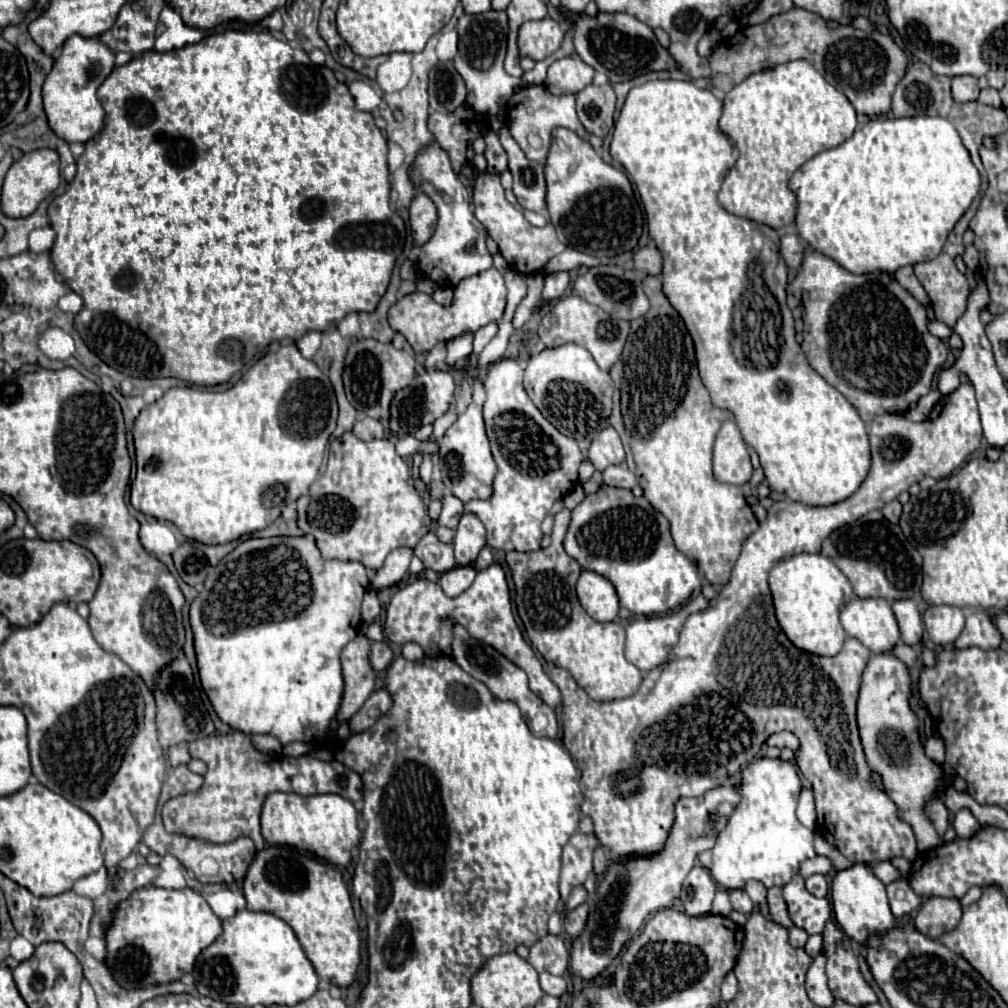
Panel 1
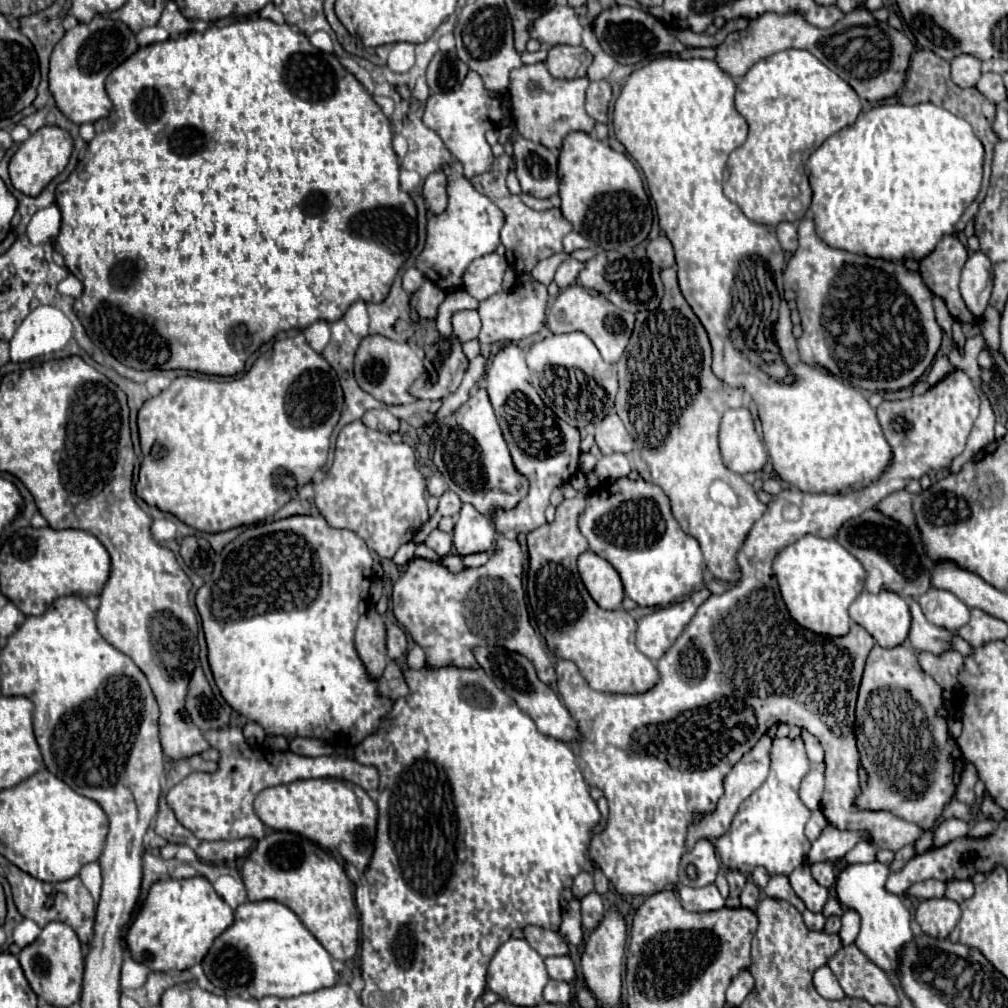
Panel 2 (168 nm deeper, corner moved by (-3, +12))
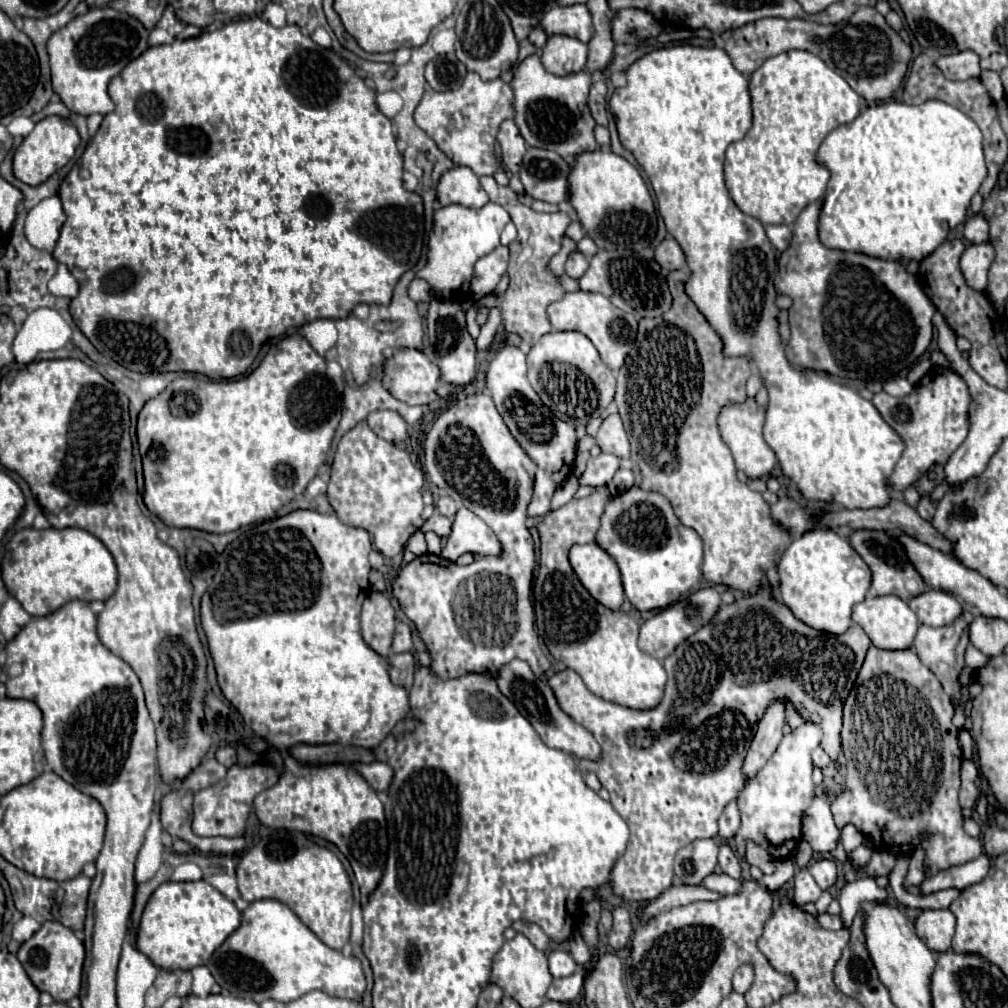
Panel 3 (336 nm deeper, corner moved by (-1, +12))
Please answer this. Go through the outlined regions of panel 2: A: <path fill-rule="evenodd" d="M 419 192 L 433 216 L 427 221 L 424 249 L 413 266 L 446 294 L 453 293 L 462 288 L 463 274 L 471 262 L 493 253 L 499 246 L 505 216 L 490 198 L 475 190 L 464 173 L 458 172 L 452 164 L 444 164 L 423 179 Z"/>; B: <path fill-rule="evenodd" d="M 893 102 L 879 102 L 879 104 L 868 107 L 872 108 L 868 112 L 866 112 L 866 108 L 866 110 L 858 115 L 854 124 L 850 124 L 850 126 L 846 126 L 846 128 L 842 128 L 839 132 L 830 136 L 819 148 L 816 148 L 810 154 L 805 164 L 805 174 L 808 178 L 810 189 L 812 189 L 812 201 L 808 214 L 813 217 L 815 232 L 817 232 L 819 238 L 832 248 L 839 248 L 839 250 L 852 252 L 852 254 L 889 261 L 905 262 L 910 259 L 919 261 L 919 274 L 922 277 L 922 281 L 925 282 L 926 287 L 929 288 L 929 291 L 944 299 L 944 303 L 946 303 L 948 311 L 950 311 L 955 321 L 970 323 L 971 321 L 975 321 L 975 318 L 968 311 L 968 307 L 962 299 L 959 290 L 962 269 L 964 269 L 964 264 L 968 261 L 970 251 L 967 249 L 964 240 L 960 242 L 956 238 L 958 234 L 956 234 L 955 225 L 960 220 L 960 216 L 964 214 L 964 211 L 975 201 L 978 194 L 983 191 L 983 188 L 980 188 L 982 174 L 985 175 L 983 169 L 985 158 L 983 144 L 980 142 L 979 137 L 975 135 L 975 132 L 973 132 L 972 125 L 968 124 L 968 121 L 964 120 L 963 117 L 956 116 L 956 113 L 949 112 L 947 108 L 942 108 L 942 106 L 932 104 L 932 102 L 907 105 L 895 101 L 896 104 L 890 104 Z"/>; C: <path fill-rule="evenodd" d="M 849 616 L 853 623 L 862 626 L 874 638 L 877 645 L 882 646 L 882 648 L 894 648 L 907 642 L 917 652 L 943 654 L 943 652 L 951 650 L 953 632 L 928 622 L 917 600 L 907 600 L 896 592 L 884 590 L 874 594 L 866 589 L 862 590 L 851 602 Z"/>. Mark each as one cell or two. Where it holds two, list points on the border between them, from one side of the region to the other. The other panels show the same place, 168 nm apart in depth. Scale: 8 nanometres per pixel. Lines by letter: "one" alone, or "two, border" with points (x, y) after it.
A: two, border (442, 169), (446, 177), (446, 206), (440, 213), (433, 215)
B: two, border (955, 234), (945, 234), (919, 261)
C: two, border (908, 600), (910, 625), (907, 641)

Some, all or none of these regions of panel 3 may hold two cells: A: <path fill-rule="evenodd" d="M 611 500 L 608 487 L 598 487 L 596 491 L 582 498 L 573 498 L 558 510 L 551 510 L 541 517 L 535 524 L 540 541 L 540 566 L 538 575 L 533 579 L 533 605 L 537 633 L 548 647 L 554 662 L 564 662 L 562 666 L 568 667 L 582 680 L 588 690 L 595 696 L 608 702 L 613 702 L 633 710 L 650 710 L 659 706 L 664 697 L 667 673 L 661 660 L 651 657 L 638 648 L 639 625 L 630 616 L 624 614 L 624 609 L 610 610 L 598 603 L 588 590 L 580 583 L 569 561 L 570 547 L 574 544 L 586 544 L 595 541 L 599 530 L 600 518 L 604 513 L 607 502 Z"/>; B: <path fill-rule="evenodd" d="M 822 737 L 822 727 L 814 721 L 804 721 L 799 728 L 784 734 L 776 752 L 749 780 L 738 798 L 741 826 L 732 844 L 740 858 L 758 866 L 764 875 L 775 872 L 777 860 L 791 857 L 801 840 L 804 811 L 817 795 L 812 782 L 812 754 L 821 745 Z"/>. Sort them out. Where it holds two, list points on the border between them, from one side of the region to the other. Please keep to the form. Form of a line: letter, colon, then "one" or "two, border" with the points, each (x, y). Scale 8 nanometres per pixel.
A: one
B: two, border (743, 858), (746, 844), (752, 841), (759, 843), (776, 860)

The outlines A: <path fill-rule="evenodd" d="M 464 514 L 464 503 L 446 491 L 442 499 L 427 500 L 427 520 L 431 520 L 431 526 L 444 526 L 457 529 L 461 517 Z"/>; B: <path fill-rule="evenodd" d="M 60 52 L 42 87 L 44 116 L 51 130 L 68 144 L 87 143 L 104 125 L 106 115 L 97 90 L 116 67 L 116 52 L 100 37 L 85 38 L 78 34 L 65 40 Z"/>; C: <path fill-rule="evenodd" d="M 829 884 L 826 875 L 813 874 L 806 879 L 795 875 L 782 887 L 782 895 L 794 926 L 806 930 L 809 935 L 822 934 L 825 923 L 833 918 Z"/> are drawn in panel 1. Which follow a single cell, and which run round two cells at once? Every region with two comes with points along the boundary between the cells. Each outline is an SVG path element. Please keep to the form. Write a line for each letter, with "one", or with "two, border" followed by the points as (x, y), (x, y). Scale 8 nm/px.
A: two, border (440, 500), (441, 511), (435, 521), (436, 524)
B: one
C: two, border (805, 879), (804, 886), (808, 891), (817, 897), (828, 897)

